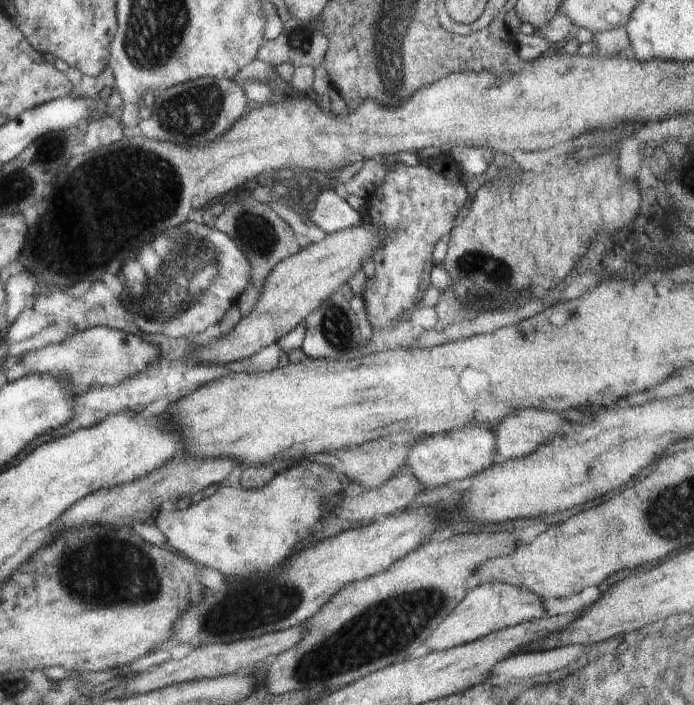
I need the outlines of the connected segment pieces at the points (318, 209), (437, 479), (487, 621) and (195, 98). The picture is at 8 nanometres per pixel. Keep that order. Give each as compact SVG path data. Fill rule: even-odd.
M323 191L315 202L316 206L310 211L309 220L328 235L362 225L365 221L360 218L358 211L346 202L341 191Z
M483 426L462 427L450 431L431 435L415 443L409 452L407 465L413 470L415 477L427 488L445 487L454 480L464 480L474 477L489 469L495 462L497 452L497 438L492 428Z
M482 583L475 588L468 587L466 596L458 603L455 611L432 633L426 645L434 651L447 651L451 648L474 642L494 631L513 627L523 622L544 617L542 599L526 587L508 583Z
M197 78L168 89L156 90L149 118L140 118L134 132L154 140L166 140L183 147L212 143L247 115L247 99L241 84L228 79ZM140 128L140 130L138 130Z

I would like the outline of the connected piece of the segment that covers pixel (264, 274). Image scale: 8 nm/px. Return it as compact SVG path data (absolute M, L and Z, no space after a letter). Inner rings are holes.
M243 190L243 192L240 192L240 195L243 195L240 202L225 204L224 212L218 216L212 226L212 228L230 236L234 244L248 258L249 268L252 267L251 284L236 300L242 317L246 317L255 309L272 269L283 259L296 254L301 249L294 229L266 203L257 201L249 193L249 191Z

